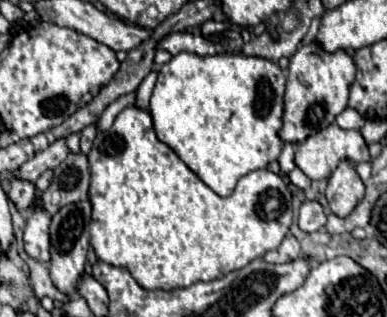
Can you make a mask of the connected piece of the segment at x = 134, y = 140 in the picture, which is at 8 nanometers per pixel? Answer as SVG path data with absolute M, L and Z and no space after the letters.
M129 106L125 108L113 122L113 126L105 132L99 132L93 148L89 152L89 164L91 164L91 188L89 188L89 200L93 204L93 214L91 214L91 246L95 250L95 254L99 256L99 260L111 264L111 266L123 266L131 272L131 276L145 288L145 290L175 290L175 288L187 288L195 282L211 282L215 278L223 278L227 272L239 270L243 266L247 266L249 262L253 262L255 258L261 258L265 252L277 248L281 244L281 240L287 236L291 220L293 220L293 204L291 204L291 192L287 190L285 182L281 180L279 174L273 174L269 170L255 170L249 172L247 176L243 176L237 184L237 188L233 190L231 196L219 196L215 194L201 178L197 178L197 174L185 166L185 162L163 142L157 140L155 132L153 132L153 122L151 122L151 114L147 110L141 110L137 106Z

